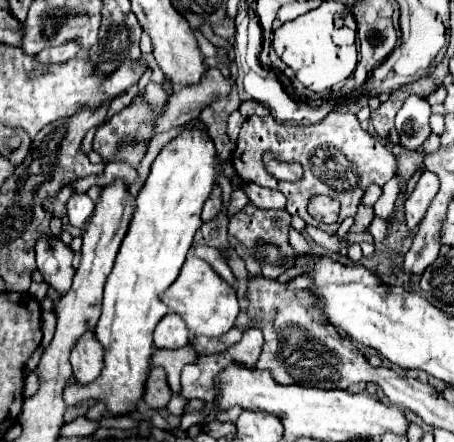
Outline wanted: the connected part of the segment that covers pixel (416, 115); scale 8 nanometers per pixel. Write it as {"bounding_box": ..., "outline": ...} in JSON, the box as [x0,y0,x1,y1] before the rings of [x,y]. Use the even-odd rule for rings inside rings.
{"bounding_box":[405,94,431,150],"outline":[[[411,94],[405,98],[405,148],[415,150],[421,146],[429,134],[429,116],[431,116],[431,106],[425,98]]]}

